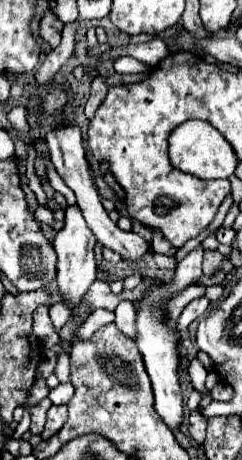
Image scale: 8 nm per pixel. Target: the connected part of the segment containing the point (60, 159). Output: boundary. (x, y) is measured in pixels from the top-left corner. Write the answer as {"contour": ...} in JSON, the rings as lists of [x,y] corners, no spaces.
{"contour":[[[60,124],[56,126],[54,130],[50,130],[46,134],[46,144],[48,144],[48,150],[50,150],[50,160],[56,168],[56,172],[60,174],[60,178],[66,182],[66,186],[70,190],[74,190],[76,194],[76,200],[78,200],[78,208],[88,224],[88,228],[94,232],[94,236],[98,238],[98,242],[102,242],[106,248],[118,252],[122,256],[122,260],[126,262],[136,262],[140,260],[146,252],[152,250],[150,242],[144,240],[142,236],[138,236],[136,232],[124,232],[120,230],[110,218],[108,218],[108,212],[102,208],[100,204],[100,198],[98,198],[98,192],[92,184],[92,178],[90,178],[90,172],[88,172],[88,162],[86,162],[86,154],[84,154],[84,148],[82,148],[82,138],[80,138],[80,128],[78,124]]]}

